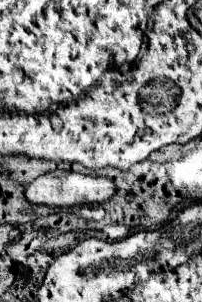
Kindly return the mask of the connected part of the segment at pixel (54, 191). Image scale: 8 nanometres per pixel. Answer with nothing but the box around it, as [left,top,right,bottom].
[26,170,116,206]

